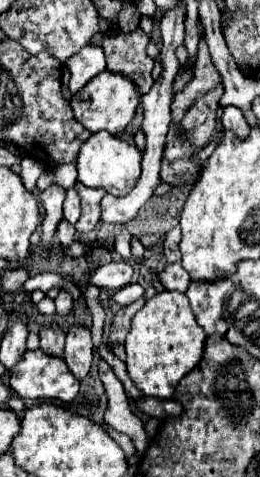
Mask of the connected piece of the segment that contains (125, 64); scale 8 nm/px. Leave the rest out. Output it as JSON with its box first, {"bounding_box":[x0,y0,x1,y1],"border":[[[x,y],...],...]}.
{"bounding_box":[103,29,155,93],"border":[[[143,29],[133,33],[117,33],[103,41],[103,51],[107,55],[107,69],[119,71],[135,81],[141,93],[148,93],[154,83],[152,78],[155,61],[147,55],[147,43],[151,37]]]}

